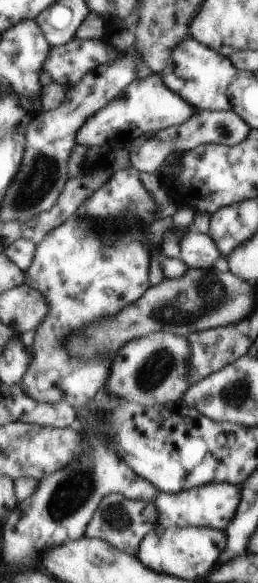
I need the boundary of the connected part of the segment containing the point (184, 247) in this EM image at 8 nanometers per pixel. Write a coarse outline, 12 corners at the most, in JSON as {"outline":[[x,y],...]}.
{"outline":[[189,231],[179,243],[188,268],[210,269],[222,257],[209,234]]}

